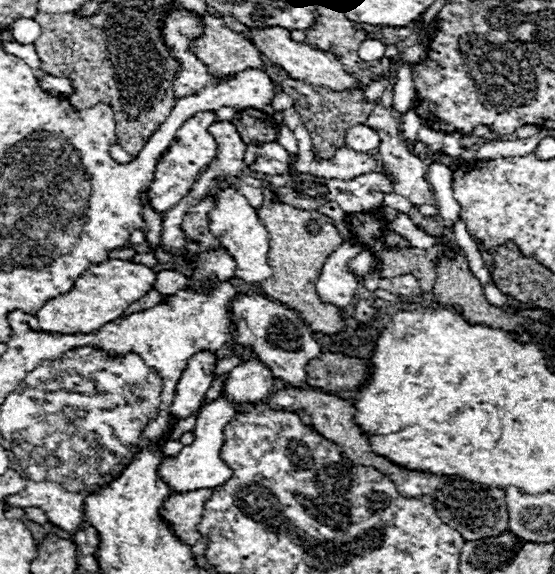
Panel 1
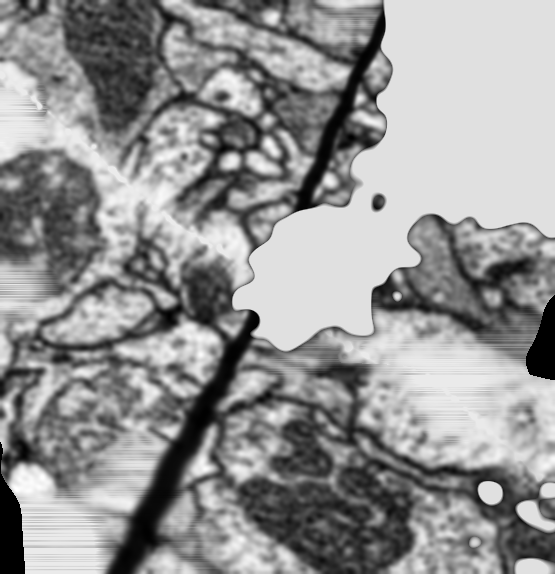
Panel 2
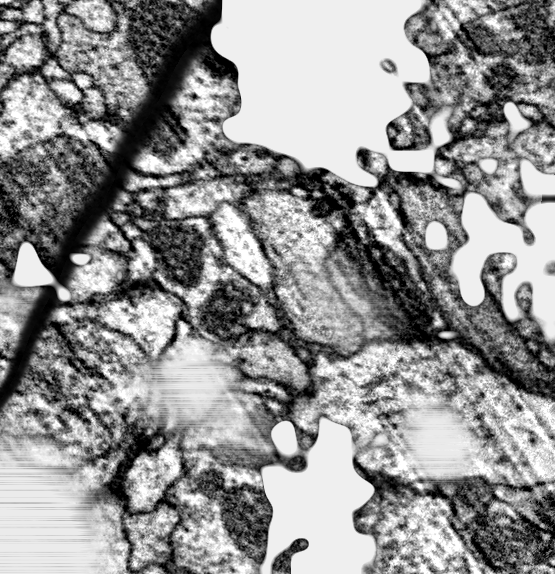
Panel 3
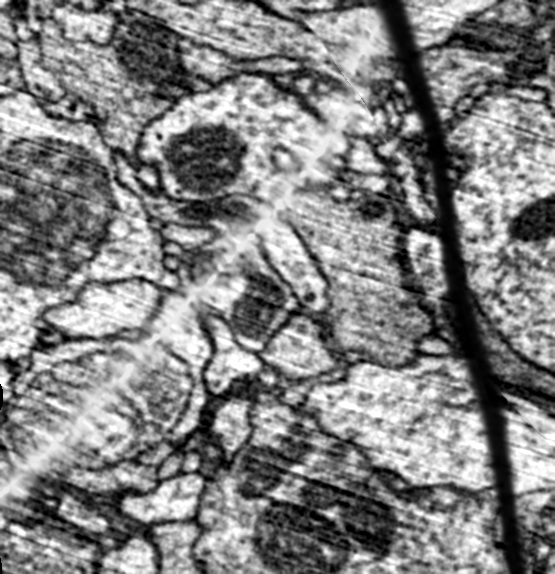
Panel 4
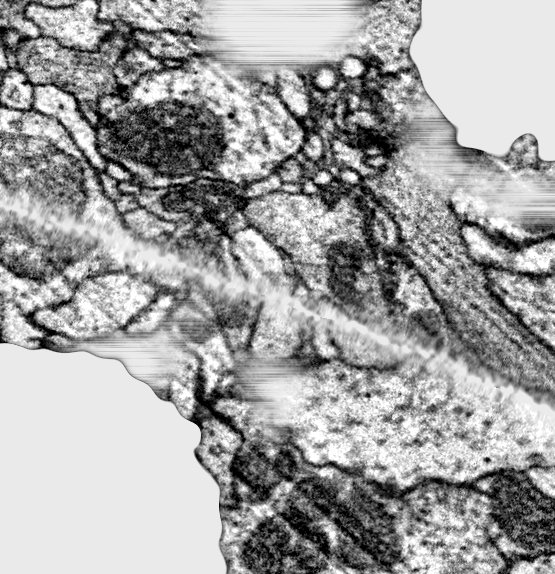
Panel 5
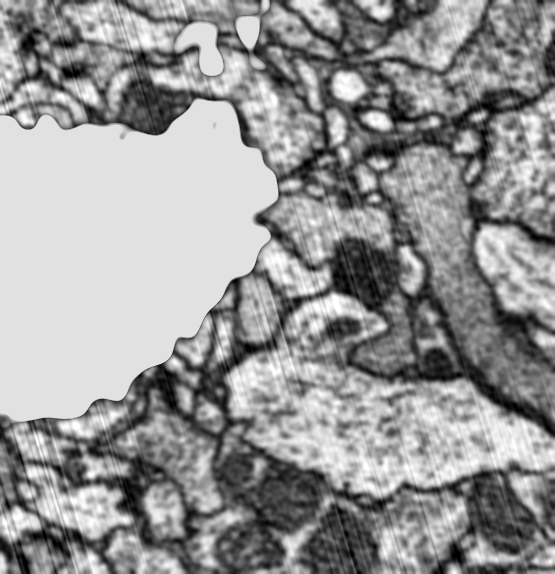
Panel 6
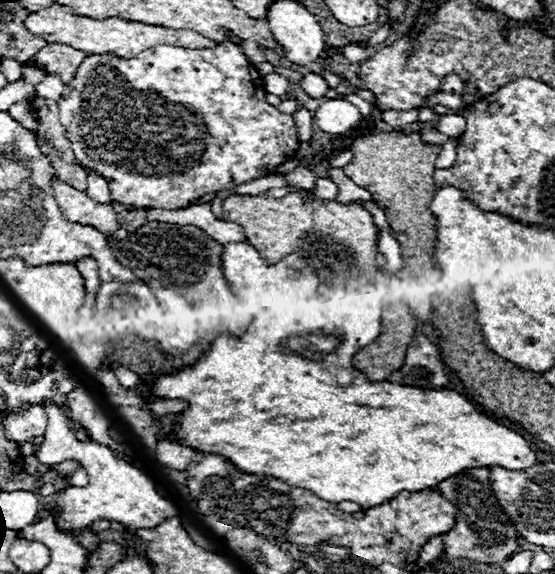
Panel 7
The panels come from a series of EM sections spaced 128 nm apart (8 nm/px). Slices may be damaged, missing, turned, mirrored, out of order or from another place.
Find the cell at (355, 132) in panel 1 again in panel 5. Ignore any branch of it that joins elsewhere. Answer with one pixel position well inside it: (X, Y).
(346, 156)

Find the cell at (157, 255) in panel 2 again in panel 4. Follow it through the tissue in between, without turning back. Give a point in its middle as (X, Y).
(236, 280)

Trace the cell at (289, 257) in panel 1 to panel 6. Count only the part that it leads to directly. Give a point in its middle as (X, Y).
(359, 239)

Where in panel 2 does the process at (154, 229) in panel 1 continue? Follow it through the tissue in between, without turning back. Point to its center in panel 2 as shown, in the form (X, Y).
(97, 49)

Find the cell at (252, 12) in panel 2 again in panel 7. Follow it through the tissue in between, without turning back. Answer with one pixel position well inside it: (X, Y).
(298, 33)

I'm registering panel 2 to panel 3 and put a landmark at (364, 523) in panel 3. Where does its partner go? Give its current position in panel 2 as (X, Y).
(401, 524)

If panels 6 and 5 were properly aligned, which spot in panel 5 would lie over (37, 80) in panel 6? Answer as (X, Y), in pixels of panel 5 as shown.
(16, 92)

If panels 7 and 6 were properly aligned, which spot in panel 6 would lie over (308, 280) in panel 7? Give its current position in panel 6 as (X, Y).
(347, 272)

